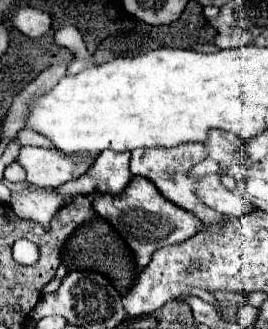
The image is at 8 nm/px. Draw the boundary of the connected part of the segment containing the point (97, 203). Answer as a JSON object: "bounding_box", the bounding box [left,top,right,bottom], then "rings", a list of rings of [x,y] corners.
{"bounding_box":[92,176,200,274],"rings":[[[132,176],[130,186],[126,186],[122,194],[100,194],[98,198],[92,198],[92,208],[98,216],[110,222],[110,226],[118,230],[118,236],[130,246],[134,260],[138,262],[138,274],[148,266],[152,254],[158,248],[184,242],[200,230],[200,220],[194,214],[168,202],[152,186],[152,182],[142,176]]]}

